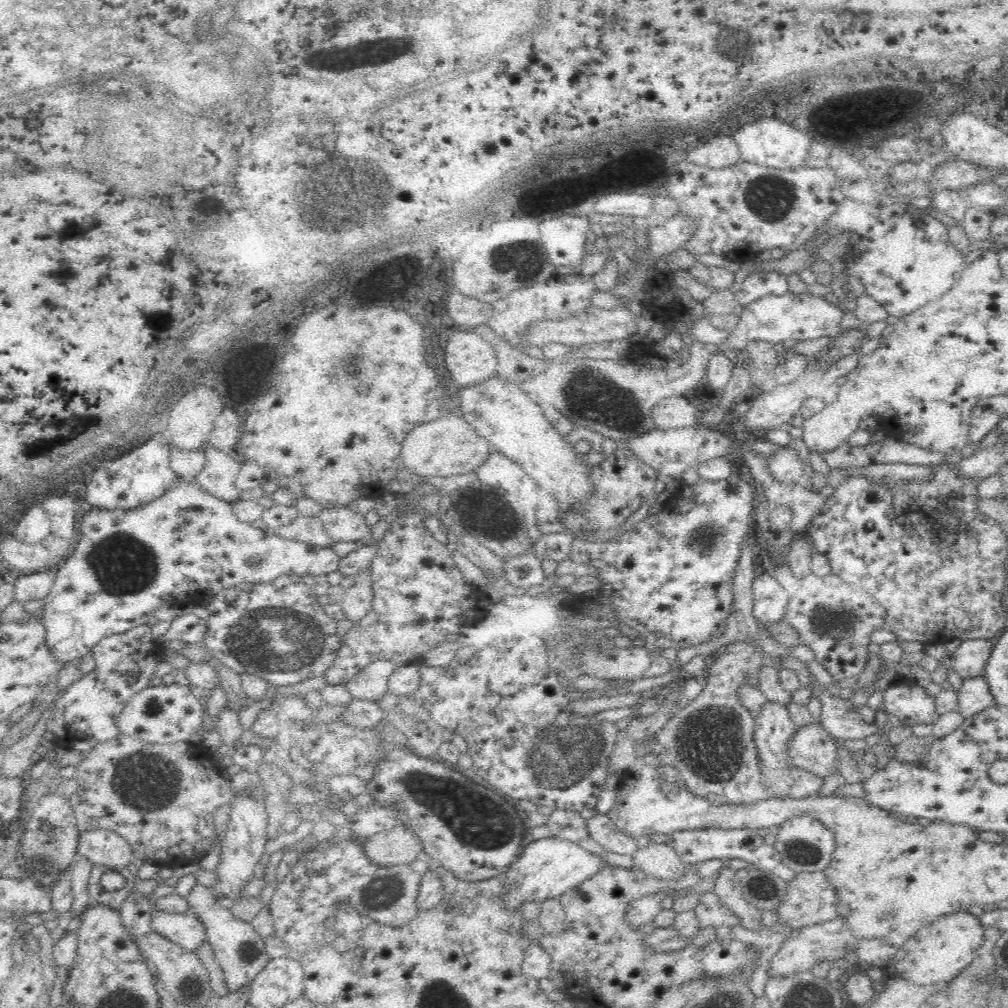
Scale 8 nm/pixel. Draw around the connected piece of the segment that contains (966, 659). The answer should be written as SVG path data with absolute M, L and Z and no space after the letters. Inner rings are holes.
M982 638L957 642L951 654L953 681L981 676L993 646L994 642Z

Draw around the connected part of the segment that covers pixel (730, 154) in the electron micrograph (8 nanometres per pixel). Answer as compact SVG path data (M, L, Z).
M732 134L712 138L710 142L692 150L688 154L688 158L685 159L698 166L712 169L726 168L726 166L736 164L738 160L741 160L738 145Z

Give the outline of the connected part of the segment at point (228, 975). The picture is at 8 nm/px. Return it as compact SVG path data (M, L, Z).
M197 882L187 899L189 910L194 911L196 917L204 923L206 940L212 946L216 961L225 974L227 989L234 992L249 986L272 959L273 952L277 950L275 943L254 931L252 923L237 919L229 905L216 900L210 887Z

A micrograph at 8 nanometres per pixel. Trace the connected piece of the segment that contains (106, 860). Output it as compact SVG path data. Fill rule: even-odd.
M104 829L80 834L77 854L87 858L94 866L102 864L124 872L131 872L142 862L125 838Z

